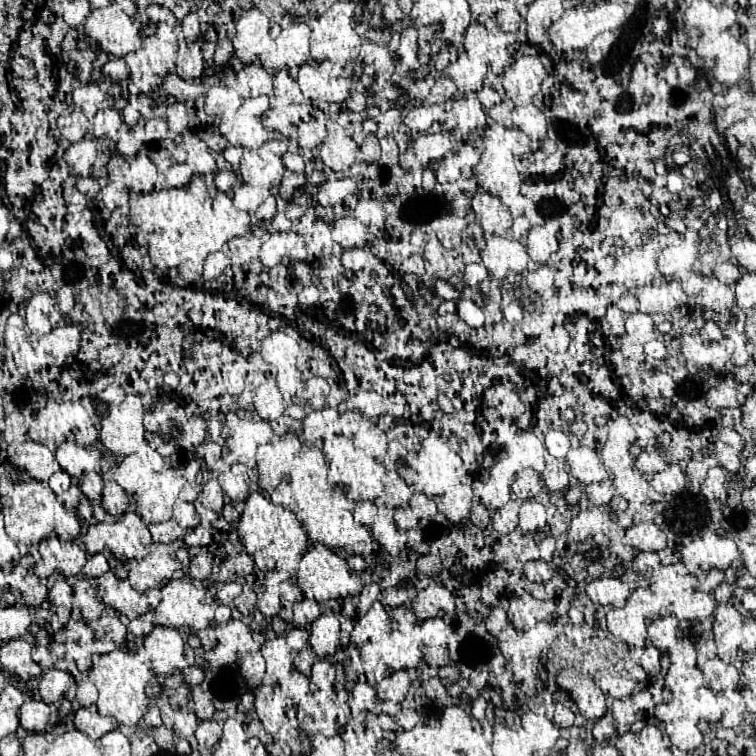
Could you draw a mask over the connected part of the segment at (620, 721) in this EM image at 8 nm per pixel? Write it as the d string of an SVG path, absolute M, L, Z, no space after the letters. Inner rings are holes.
M614 700L614 706L611 708L614 718L614 726L618 734L624 734L631 730L631 725L637 721L637 712L627 700Z

